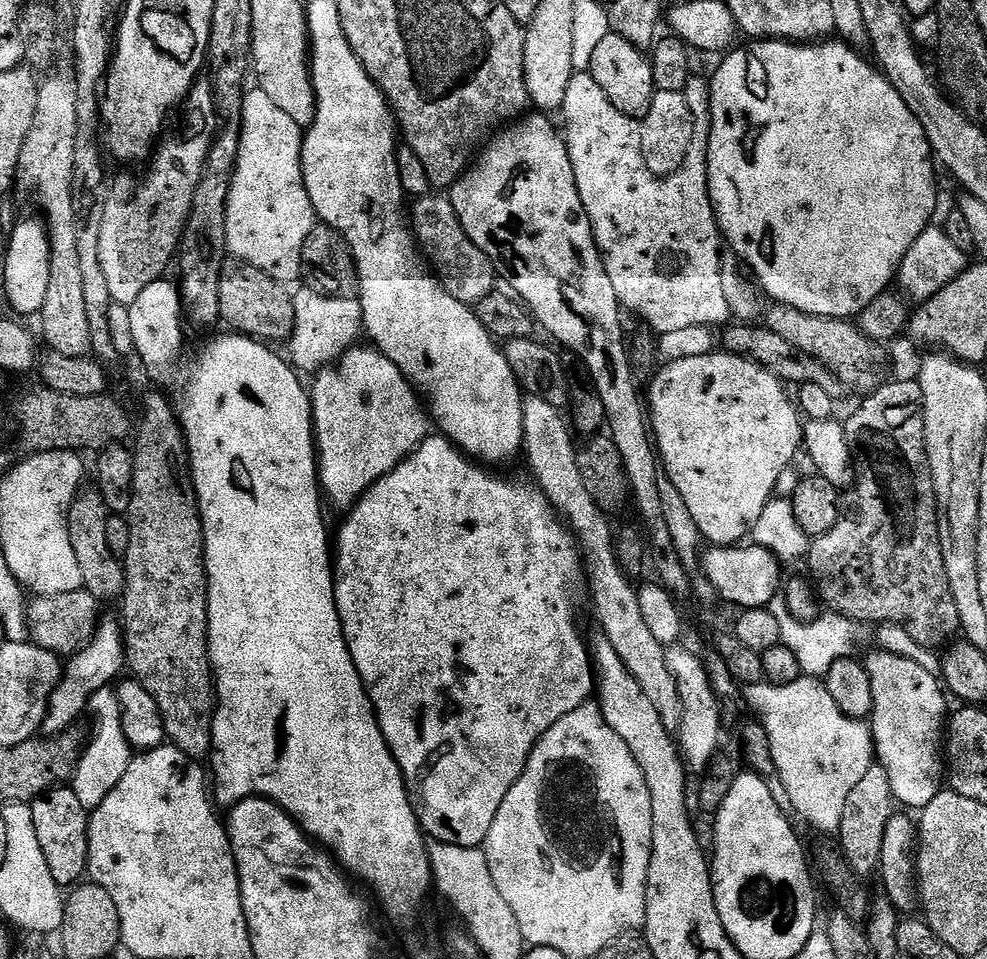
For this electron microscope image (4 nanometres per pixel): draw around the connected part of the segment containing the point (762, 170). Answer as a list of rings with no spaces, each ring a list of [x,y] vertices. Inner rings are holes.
[[[824,38],[819,42],[753,39],[745,48],[733,47],[727,56],[728,60],[724,60],[720,64],[720,76],[711,77],[712,90],[710,92],[710,110],[708,111],[708,119],[712,122],[708,135],[708,193],[712,199],[712,209],[716,215],[716,225],[720,227],[721,237],[726,241],[727,247],[735,252],[745,265],[752,264],[751,271],[754,273],[763,295],[769,301],[794,306],[794,310],[802,310],[806,314],[829,316],[831,320],[859,317],[860,313],[866,310],[866,306],[870,306],[870,302],[874,302],[874,298],[883,296],[893,287],[900,271],[902,258],[906,258],[910,246],[914,246],[914,242],[918,242],[918,234],[922,234],[933,223],[932,215],[936,212],[936,172],[938,173],[938,168],[934,163],[932,147],[926,138],[926,130],[922,130],[922,122],[918,122],[918,118],[914,118],[910,106],[906,106],[906,102],[902,100],[902,94],[898,94],[898,90],[894,90],[894,86],[884,77],[884,73],[880,71],[879,67],[871,59],[863,60],[860,57],[863,55],[857,49],[840,38]]]

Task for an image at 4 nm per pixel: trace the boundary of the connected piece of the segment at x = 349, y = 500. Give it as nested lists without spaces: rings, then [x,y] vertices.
[[[353,346],[348,351],[336,359],[331,364],[326,364],[324,368],[315,373],[316,381],[310,384],[310,395],[312,397],[312,423],[314,425],[314,439],[316,442],[316,451],[318,453],[318,479],[323,495],[328,496],[343,510],[351,509],[352,505],[364,497],[366,490],[370,486],[374,486],[374,482],[378,482],[386,474],[390,474],[390,470],[394,470],[394,466],[398,466],[410,453],[416,451],[420,447],[423,440],[427,440],[430,435],[430,416],[426,411],[426,404],[418,395],[412,383],[402,374],[402,370],[398,370],[398,366],[394,366],[394,362],[390,362],[390,358],[386,358],[375,347],[360,348],[361,346]]]

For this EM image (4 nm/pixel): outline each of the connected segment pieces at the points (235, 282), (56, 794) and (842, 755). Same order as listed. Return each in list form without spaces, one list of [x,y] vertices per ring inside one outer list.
[[[229,258],[224,262],[222,282],[218,286],[220,318],[236,334],[251,336],[261,342],[288,342],[294,330],[294,300],[289,285],[280,284],[270,274],[250,266],[250,262]]]
[[[57,786],[31,801],[35,833],[42,846],[43,857],[50,868],[51,877],[64,890],[79,885],[88,870],[88,822],[89,809],[78,802],[78,794],[70,786]]]
[[[803,675],[789,684],[759,682],[743,689],[742,696],[748,700],[748,708],[757,712],[759,723],[763,724],[770,736],[773,760],[776,763],[775,775],[784,783],[788,800],[796,807],[796,812],[804,820],[809,820],[820,834],[839,833],[842,826],[842,810],[846,810],[846,798],[850,790],[860,781],[866,770],[874,763],[874,741],[871,727],[863,719],[847,716],[830,698],[827,683],[811,676]]]

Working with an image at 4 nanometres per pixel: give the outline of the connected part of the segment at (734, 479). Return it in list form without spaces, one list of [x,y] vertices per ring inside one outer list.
[[[717,350],[702,358],[682,358],[670,360],[663,365],[665,368],[652,380],[652,389],[647,389],[646,404],[650,409],[650,431],[659,457],[662,459],[666,474],[671,477],[674,486],[686,498],[686,506],[690,506],[690,514],[694,514],[694,522],[700,528],[703,539],[712,546],[736,546],[741,543],[743,536],[747,537],[753,526],[762,518],[762,510],[766,510],[768,501],[773,499],[776,491],[778,476],[787,468],[793,467],[796,451],[801,451],[804,443],[804,425],[798,404],[795,399],[788,397],[789,389],[783,380],[766,370],[753,360],[735,356],[733,352]]]

